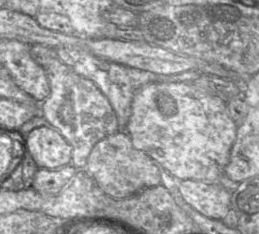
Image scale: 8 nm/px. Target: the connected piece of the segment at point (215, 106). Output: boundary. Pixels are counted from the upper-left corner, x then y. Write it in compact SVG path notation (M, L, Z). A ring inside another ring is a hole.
M156 82L141 87L134 94L132 114L125 131L136 149L145 152L171 175L181 180L222 183L237 128L229 114L227 103L192 82Z

